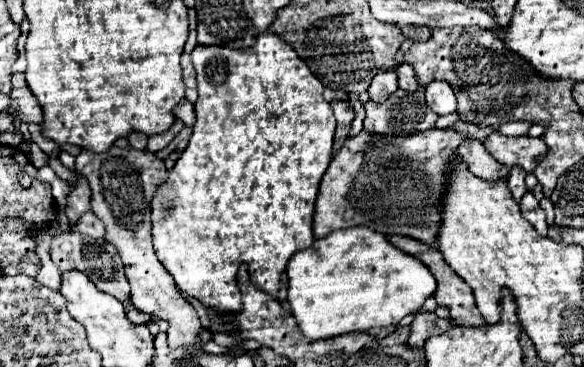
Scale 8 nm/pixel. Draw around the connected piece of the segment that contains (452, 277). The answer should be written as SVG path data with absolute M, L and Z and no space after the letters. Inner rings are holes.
M390 235L388 241L390 241L394 247L398 247L400 251L410 253L410 255L414 255L416 259L420 259L420 261L432 271L432 275L434 275L436 281L438 281L438 289L436 289L436 293L434 293L436 303L438 303L438 305L446 305L446 307L450 309L450 319L452 319L454 323L460 323L460 325L484 325L484 321L482 321L482 317L480 317L480 311L476 309L474 295L472 295L470 287L450 269L450 265L444 261L444 257L440 255L440 251L428 247L426 243L422 243L422 241L418 241L418 239L402 237L402 235Z

